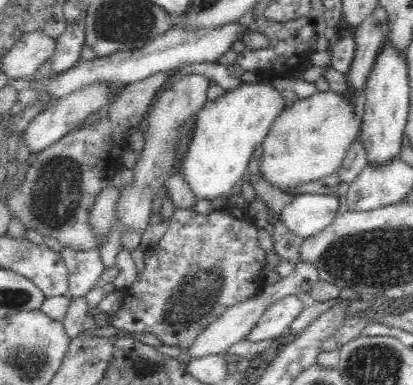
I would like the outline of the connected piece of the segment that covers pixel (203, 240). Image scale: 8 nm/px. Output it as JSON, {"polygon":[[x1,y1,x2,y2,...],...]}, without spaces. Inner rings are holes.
{"polygon":[[175,208,173,211,173,216,171,217,172,222,170,222,170,227,166,230,164,237,160,239,158,245,151,250,140,251,144,257,146,263,146,269,140,274,136,282,132,283,132,286,125,288,123,298,121,300,121,305,116,312,110,314,109,324,113,325,120,331,128,333,144,333,151,334,168,346,180,346,182,348,187,348,190,344,194,343,195,337,203,332,208,326,215,322,230,306,242,302,244,298,250,298,256,290,259,290,264,286,264,276,262,271,263,264,267,260,265,258,265,251,258,244,257,230,258,228,250,222,241,222,236,218,232,218,232,214,228,210,223,208,214,210,210,214,198,214,192,209,182,209]]}

